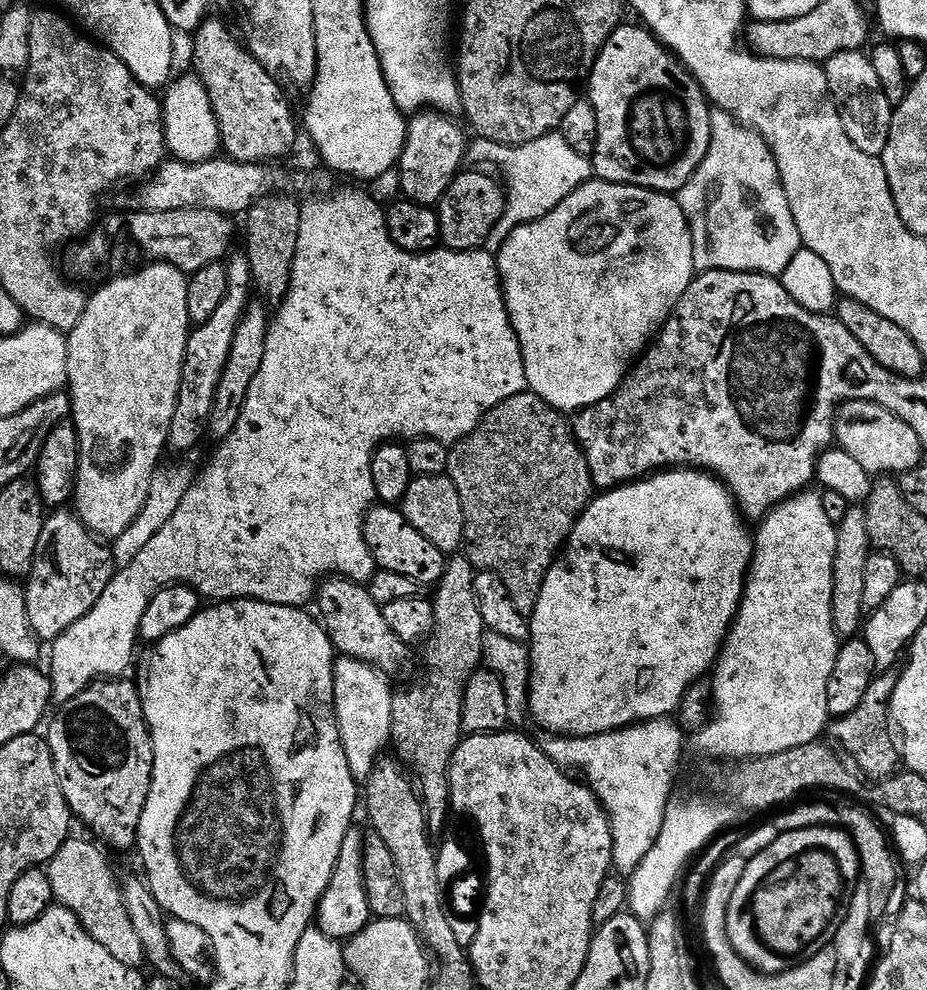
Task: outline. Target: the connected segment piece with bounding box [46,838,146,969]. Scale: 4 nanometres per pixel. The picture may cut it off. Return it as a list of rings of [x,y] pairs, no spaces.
[[[69,838],[62,850],[58,850],[58,854],[54,854],[54,858],[48,861],[46,871],[50,878],[52,895],[63,907],[78,917],[84,929],[99,944],[106,946],[106,950],[110,950],[110,954],[114,954],[118,962],[139,969],[140,963],[143,965],[146,960],[144,947],[138,934],[134,932],[134,926],[130,924],[130,914],[124,905],[121,881],[116,881],[116,872],[112,869],[112,864],[104,857],[105,849],[95,848],[91,844],[93,841],[88,840]]]

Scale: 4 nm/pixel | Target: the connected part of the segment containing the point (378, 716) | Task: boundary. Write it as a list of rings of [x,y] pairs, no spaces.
[[[340,656],[334,666],[336,721],[340,727],[342,746],[346,750],[346,762],[350,762],[350,770],[357,778],[372,775],[385,755],[384,747],[389,747],[392,739],[394,688],[388,685],[388,680],[389,677],[377,668],[349,656]]]

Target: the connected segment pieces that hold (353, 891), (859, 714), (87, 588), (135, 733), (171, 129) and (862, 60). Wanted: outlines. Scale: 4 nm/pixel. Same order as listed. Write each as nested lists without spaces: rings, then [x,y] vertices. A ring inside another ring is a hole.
[[[349,828],[346,838],[342,838],[342,850],[338,850],[338,862],[334,866],[330,886],[326,886],[314,917],[315,927],[320,928],[322,934],[330,934],[330,938],[341,942],[355,938],[362,930],[366,930],[374,918],[370,910],[370,898],[366,898],[366,878],[362,868],[365,833],[359,832],[358,828]]]
[[[892,670],[877,675],[870,682],[870,690],[866,690],[858,710],[845,716],[835,717],[826,729],[827,739],[845,757],[852,756],[853,762],[869,776],[869,781],[872,782],[887,780],[902,764],[899,751],[894,750],[894,728],[890,723],[890,705],[896,689],[896,677],[897,673]]]
[[[53,511],[44,521],[36,561],[31,574],[26,578],[24,597],[28,625],[41,641],[58,639],[63,632],[74,626],[74,622],[78,622],[78,618],[94,610],[94,602],[102,598],[102,590],[110,586],[117,571],[111,547],[90,531],[75,511]]]
[[[128,678],[98,680],[82,694],[59,709],[56,717],[51,717],[47,725],[46,739],[50,754],[54,758],[54,770],[66,794],[73,817],[80,820],[93,832],[93,837],[101,836],[103,843],[112,848],[136,848],[136,836],[140,832],[142,810],[148,801],[152,775],[154,774],[154,750],[152,735],[144,717],[144,701],[141,689],[135,688]]]
[[[195,75],[192,76],[184,76],[180,81],[177,79],[167,89],[168,97],[163,97],[164,142],[167,151],[175,159],[188,164],[201,164],[213,159],[221,151],[220,119],[214,114],[208,85]]]
[[[864,50],[834,54],[834,58],[824,61],[822,67],[828,79],[828,90],[842,118],[842,126],[846,126],[846,134],[850,134],[850,142],[854,142],[862,154],[880,157],[886,150],[886,138],[890,138],[894,106],[886,98],[882,82],[878,82],[871,55]]]

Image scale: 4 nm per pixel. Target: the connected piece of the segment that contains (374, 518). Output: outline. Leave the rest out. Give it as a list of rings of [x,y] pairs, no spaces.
[[[374,506],[364,519],[364,537],[368,543],[368,550],[376,559],[377,565],[385,572],[402,574],[410,578],[413,584],[421,586],[435,586],[440,583],[442,574],[446,570],[449,557],[434,542],[428,542],[408,524],[403,511],[396,506]]]

